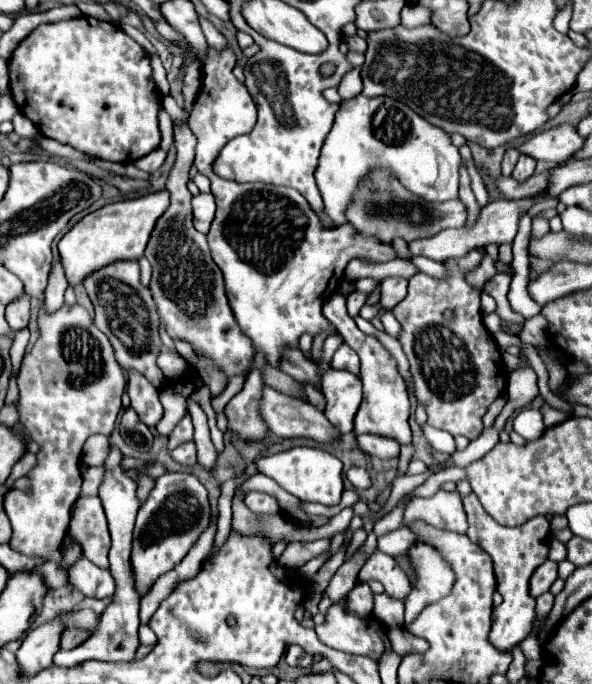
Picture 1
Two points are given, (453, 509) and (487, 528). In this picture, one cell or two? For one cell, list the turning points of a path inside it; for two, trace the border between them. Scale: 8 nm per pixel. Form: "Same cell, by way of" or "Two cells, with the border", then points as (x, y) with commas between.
Two cells, with the border (461, 496), (464, 504), (464, 509), (467, 515), (468, 530), (466, 531), (466, 534)

